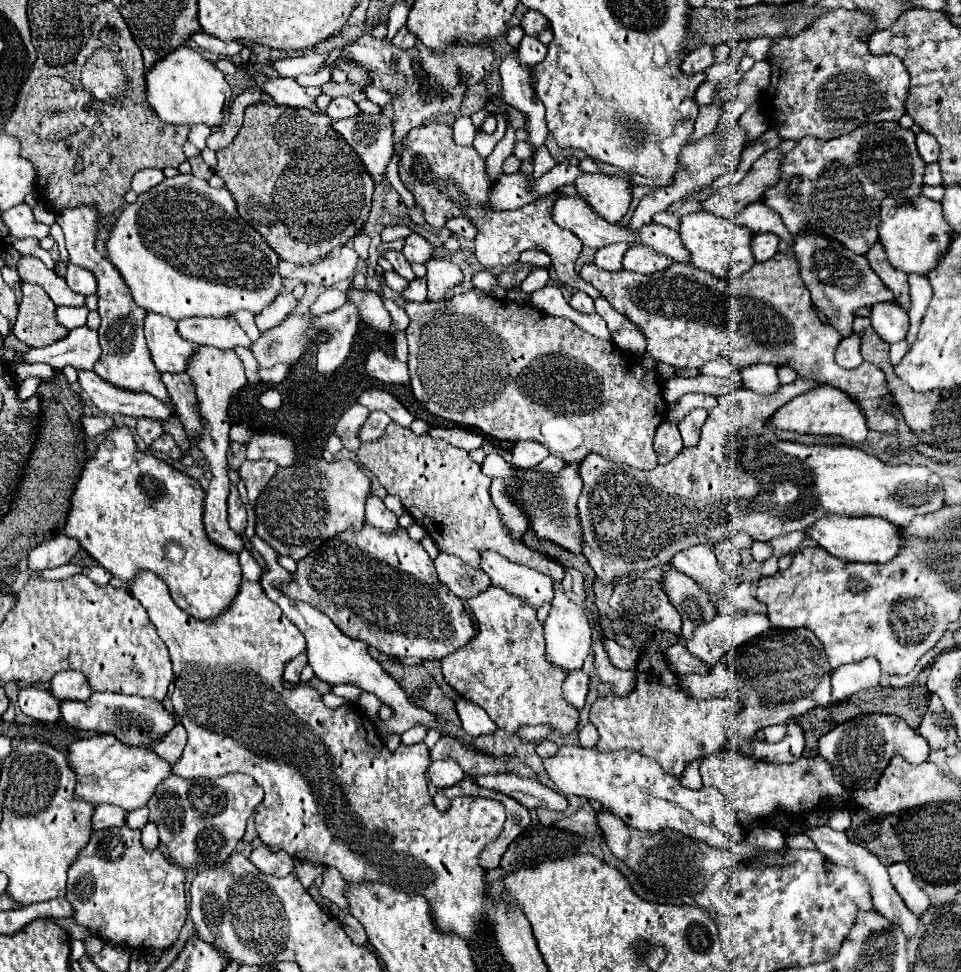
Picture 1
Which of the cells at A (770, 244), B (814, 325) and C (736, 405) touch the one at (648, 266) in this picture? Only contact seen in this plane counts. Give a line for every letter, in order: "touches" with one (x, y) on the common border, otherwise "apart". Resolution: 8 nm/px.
A: apart
B: touches (645, 274)
C: apart

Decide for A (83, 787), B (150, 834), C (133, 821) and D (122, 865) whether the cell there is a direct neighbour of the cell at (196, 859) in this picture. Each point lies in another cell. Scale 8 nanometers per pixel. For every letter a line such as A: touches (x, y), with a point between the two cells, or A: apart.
A: touches (156, 787)
B: touches (157, 831)
C: touches (148, 812)
D: touches (174, 860)

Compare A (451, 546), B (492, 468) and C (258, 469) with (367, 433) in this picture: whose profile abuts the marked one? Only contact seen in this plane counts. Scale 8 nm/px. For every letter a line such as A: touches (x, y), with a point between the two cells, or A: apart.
A: touches (380, 437)
B: apart
C: apart

